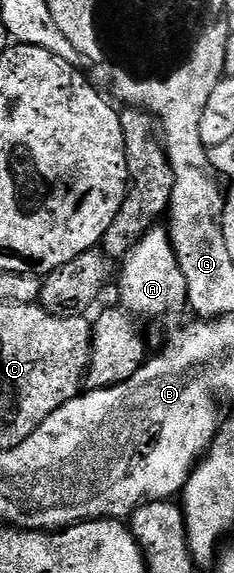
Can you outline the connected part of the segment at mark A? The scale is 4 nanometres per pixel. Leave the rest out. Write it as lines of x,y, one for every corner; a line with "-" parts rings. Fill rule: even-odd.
155,228
148,231
147,234
136,243
129,254
126,255
121,263
122,275
117,275
116,286
118,282
118,298
121,309
135,319
142,318
170,318
173,314
178,314
183,309
187,309
186,301
186,281
184,280
184,272
180,272
180,260
174,251
174,245
170,239
169,229

